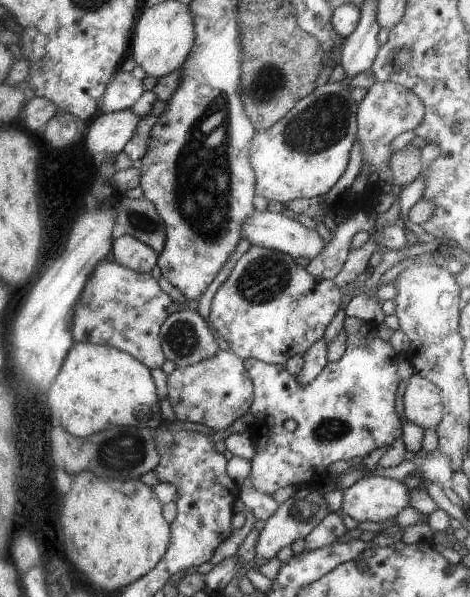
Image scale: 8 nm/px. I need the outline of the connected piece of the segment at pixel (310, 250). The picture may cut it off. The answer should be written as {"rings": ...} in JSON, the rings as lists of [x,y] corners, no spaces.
{"rings":[[[257,210],[243,223],[240,230],[240,237],[244,238],[251,246],[273,249],[274,251],[288,254],[291,258],[317,257],[319,253],[327,250],[327,245],[319,236],[317,231],[304,227],[292,217],[286,217],[282,212],[271,211],[258,212]]]}

